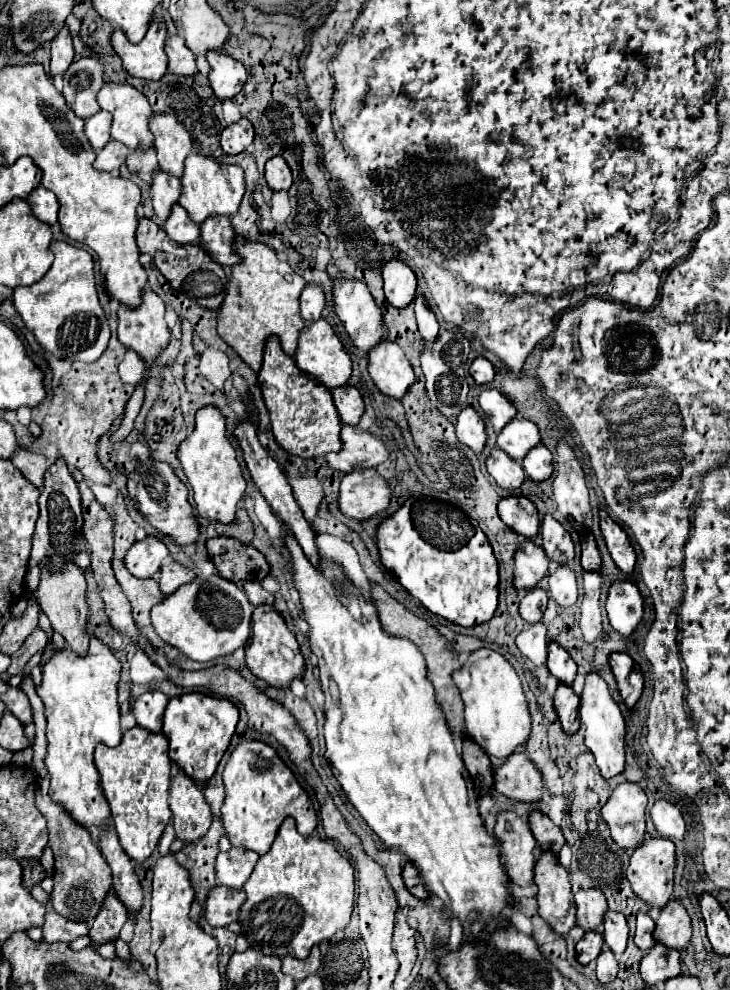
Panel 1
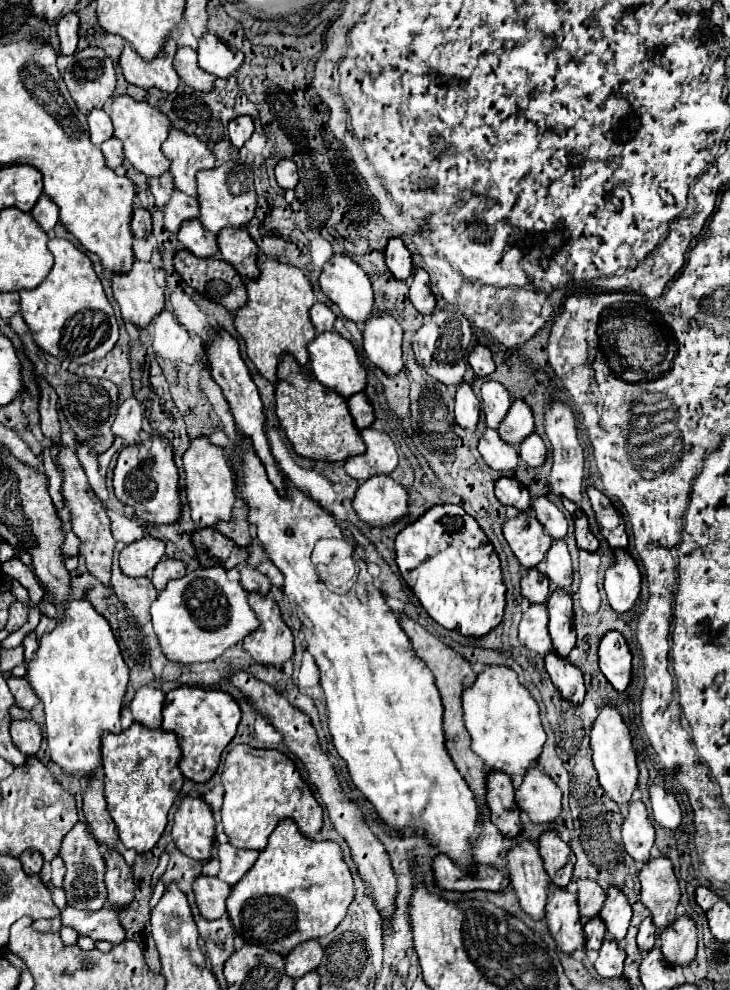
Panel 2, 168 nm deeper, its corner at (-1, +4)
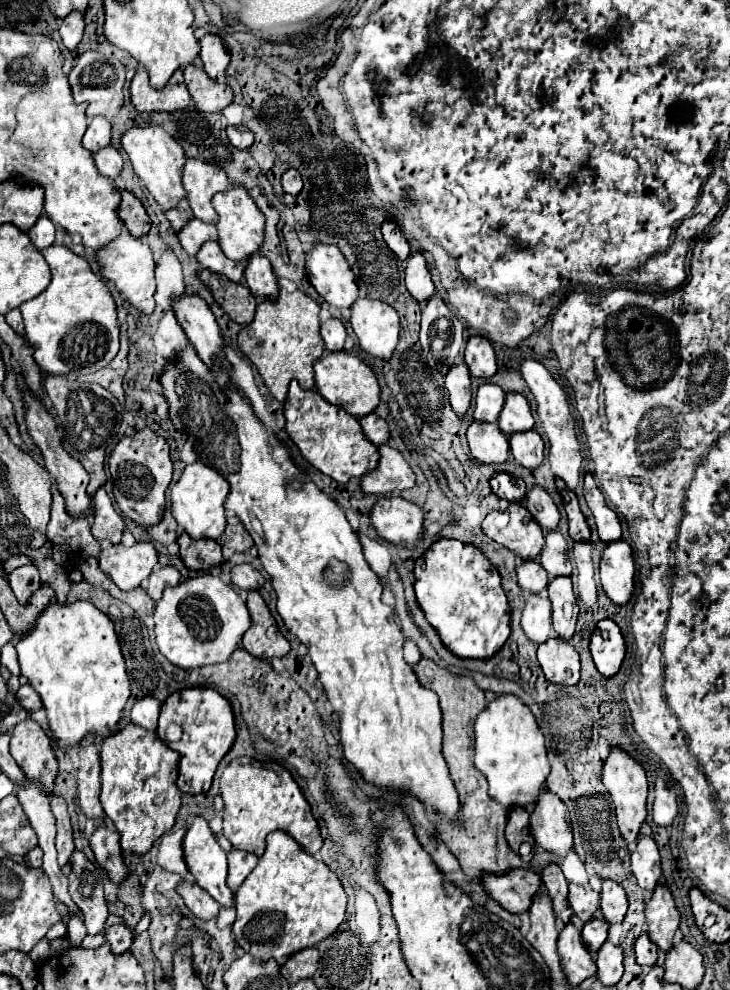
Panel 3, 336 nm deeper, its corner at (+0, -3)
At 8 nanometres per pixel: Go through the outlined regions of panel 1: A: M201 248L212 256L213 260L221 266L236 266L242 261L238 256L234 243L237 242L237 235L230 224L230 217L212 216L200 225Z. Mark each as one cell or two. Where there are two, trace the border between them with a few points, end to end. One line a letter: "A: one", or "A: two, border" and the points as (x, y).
A: one

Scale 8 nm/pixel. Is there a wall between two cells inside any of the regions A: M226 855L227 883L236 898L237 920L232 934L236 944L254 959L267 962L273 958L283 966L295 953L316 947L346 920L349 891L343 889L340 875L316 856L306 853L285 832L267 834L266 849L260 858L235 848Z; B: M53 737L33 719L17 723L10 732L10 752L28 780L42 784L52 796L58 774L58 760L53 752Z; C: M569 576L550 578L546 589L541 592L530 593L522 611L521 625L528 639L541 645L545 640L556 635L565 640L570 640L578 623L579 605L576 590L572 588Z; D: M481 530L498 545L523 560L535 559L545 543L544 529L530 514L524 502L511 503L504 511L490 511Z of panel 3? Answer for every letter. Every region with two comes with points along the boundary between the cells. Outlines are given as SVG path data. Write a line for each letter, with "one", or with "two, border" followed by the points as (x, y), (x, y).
A: two, border (258, 858), (254, 869), (238, 886), (236, 892)
B: one
C: two, border (546, 588), (551, 602), (551, 622), (555, 634)
D: one

